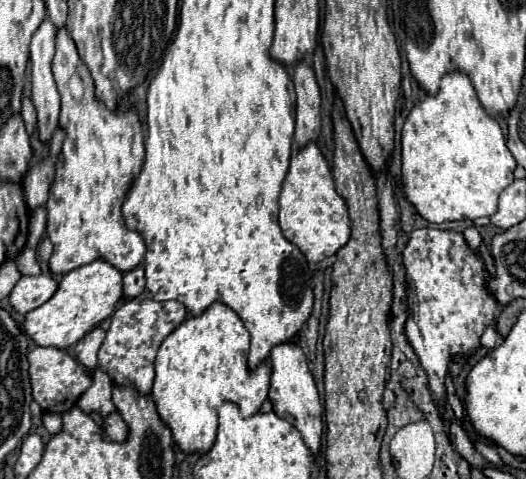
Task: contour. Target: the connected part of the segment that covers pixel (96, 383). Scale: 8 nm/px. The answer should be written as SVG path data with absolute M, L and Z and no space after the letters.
M95 370L93 372L93 384L87 388L87 392L79 398L77 406L85 412L85 414L93 414L97 412L99 416L107 418L109 414L117 412L113 400L111 400L111 380L105 372Z

